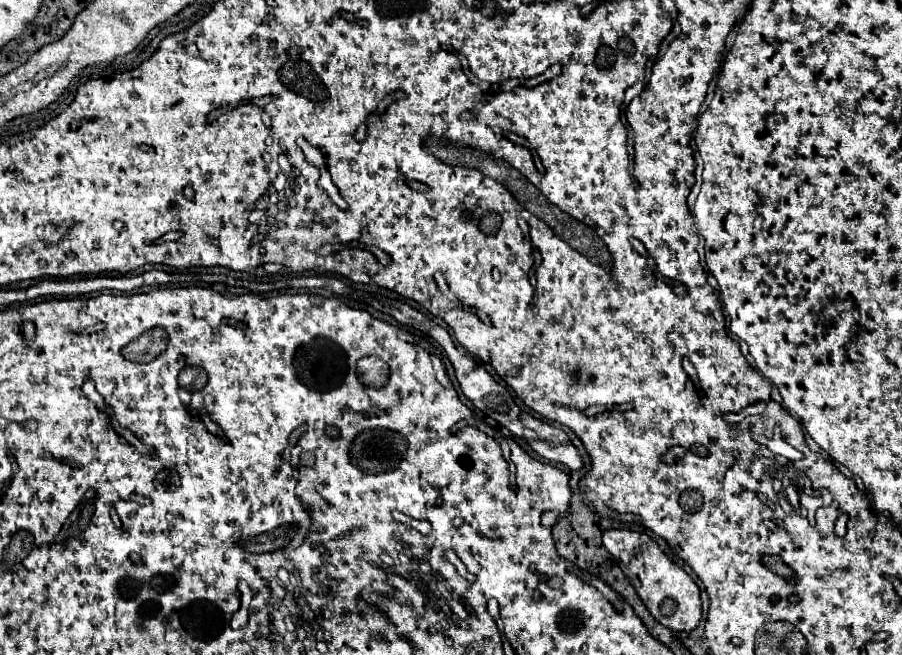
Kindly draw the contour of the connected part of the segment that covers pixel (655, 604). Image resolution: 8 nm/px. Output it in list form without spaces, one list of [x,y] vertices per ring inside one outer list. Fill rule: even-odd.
[[[612,529],[604,533],[604,547],[612,555],[620,555],[622,551],[630,553],[630,561],[626,565],[626,571],[632,573],[640,585],[636,587],[636,593],[640,593],[644,605],[654,615],[656,621],[660,621],[664,627],[674,631],[692,631],[700,623],[702,617],[702,601],[700,589],[692,577],[680,569],[676,563],[672,563],[662,549],[646,535],[636,533],[628,529]],[[628,537],[628,547],[624,547],[624,541]]]

